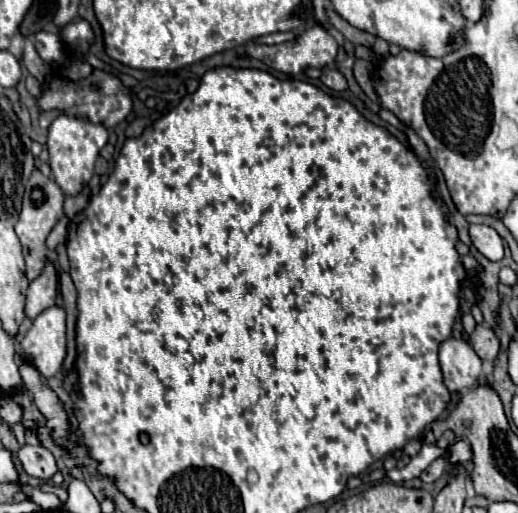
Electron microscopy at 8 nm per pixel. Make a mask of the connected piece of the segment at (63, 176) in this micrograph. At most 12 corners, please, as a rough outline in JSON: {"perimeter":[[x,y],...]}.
{"perimeter":[[62,114],[46,142],[54,180],[78,194],[108,130]]}

